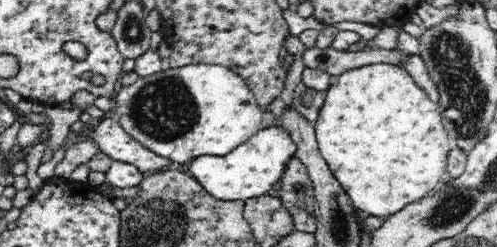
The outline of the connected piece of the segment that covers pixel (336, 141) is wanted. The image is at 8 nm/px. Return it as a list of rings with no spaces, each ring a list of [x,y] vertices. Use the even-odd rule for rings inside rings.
[[[389,63],[368,64],[348,70],[348,72],[344,72],[344,74],[340,74],[335,78],[330,88],[325,91],[325,102],[315,121],[315,132],[320,154],[327,162],[330,172],[347,192],[354,208],[365,216],[388,217],[394,215],[396,212],[403,210],[408,204],[413,204],[425,198],[432,191],[435,191],[447,178],[447,158],[454,145],[443,126],[443,111],[439,108],[438,103],[429,99],[423,90],[416,85],[416,82],[408,75],[408,72],[398,65]]]

